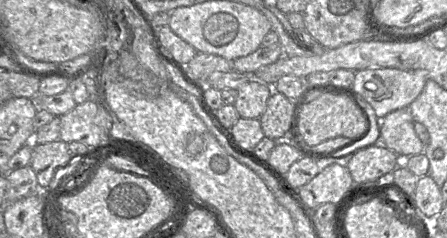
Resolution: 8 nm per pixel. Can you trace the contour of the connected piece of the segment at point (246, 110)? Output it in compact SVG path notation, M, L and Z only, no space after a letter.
M251 80L237 90L234 107L241 118L259 119L272 92L270 85L260 80Z

